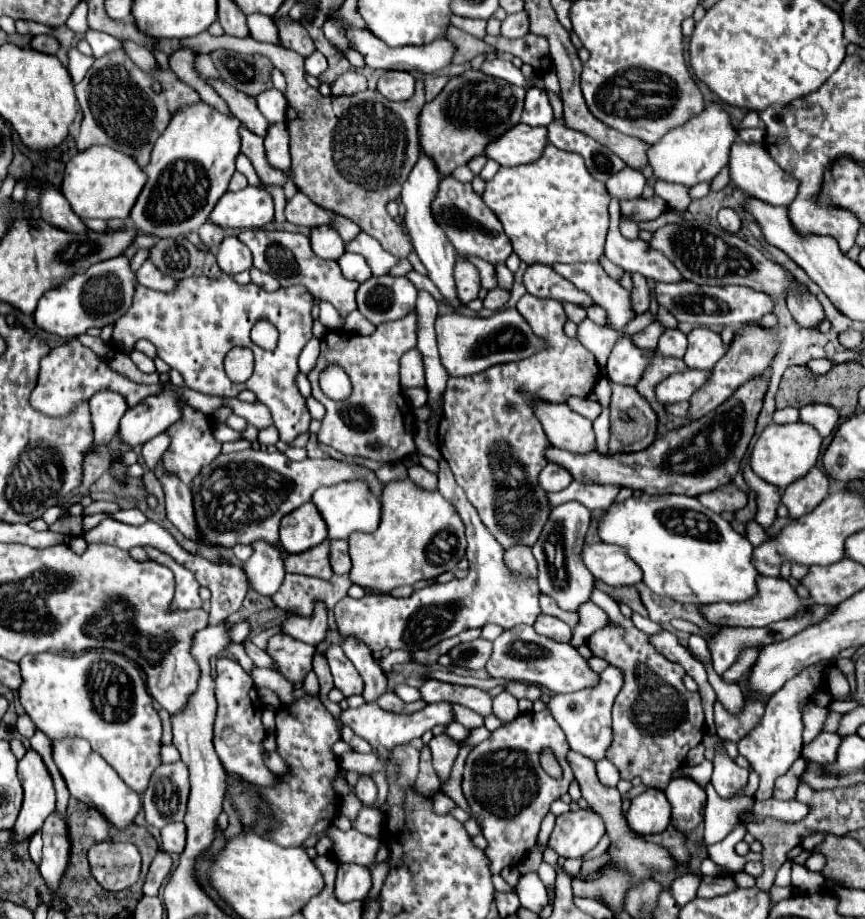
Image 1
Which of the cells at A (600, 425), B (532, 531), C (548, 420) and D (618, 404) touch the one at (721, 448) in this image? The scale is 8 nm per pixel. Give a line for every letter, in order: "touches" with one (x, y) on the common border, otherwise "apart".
A: touches (602, 452)
B: touches (544, 455)
C: touches (570, 450)
D: touches (634, 450)

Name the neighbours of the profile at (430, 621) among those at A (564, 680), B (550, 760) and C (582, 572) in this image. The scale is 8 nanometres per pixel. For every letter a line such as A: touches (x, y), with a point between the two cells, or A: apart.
A: touches (520, 624)
B: apart
C: touches (538, 586)

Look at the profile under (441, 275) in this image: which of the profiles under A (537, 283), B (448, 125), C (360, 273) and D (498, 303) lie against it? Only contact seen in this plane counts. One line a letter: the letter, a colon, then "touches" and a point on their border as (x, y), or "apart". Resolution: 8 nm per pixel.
A: apart
B: touches (434, 164)
C: apart
D: apart

